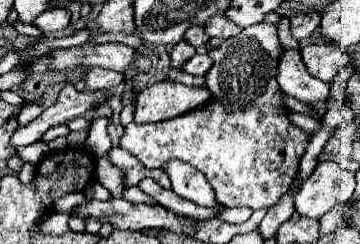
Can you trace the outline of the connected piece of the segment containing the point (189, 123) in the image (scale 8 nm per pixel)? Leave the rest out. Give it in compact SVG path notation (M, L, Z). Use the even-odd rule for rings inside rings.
M255 23L243 29L239 35L225 39L219 47L209 49L213 67L205 75L205 87L211 91L211 101L167 121L149 125L129 123L123 137L119 139L119 147L135 155L145 167L163 167L171 159L179 159L197 167L209 179L223 207L273 207L281 195L289 191L297 175L299 159L303 157L313 135L301 127L295 127L289 119L289 109L283 101L285 93L277 83L281 55L283 45L279 41L275 23Z

